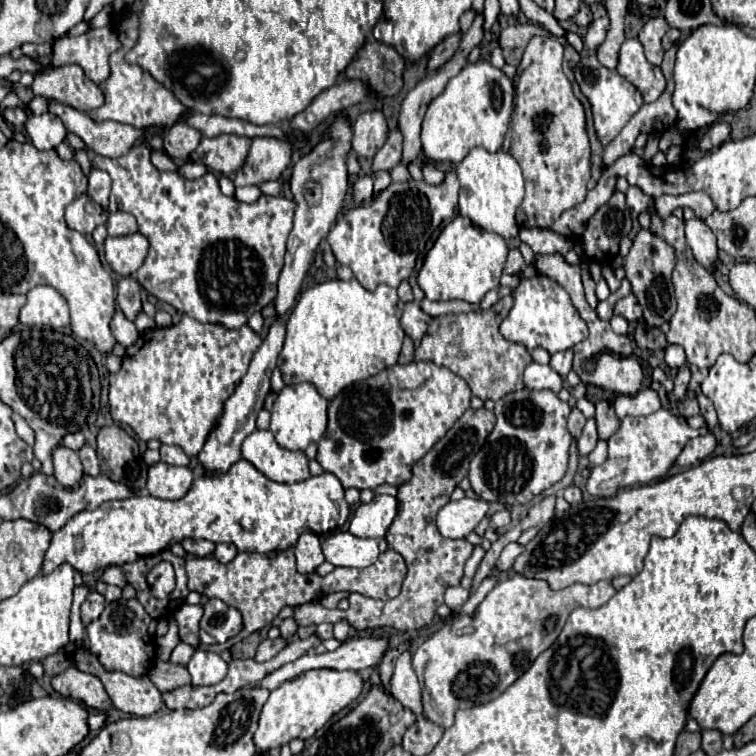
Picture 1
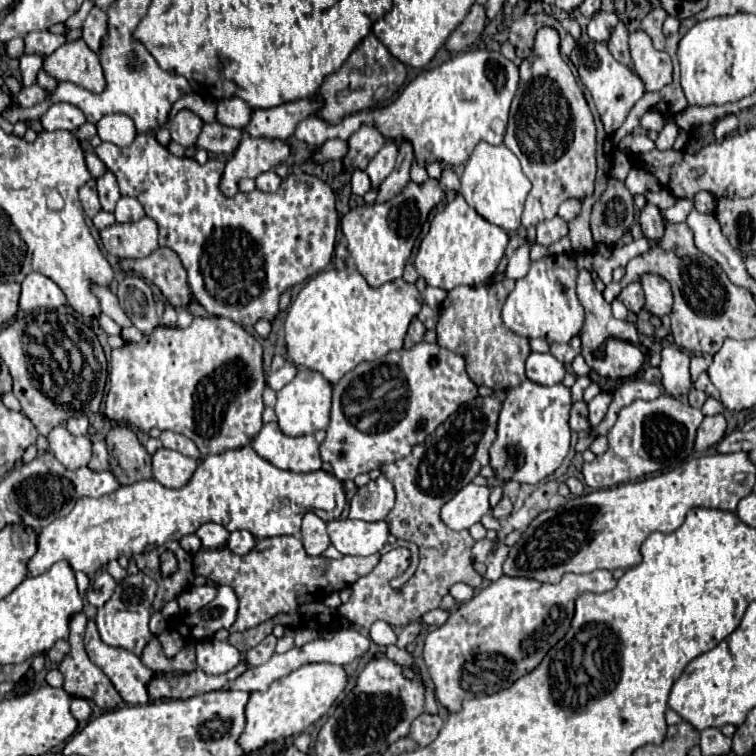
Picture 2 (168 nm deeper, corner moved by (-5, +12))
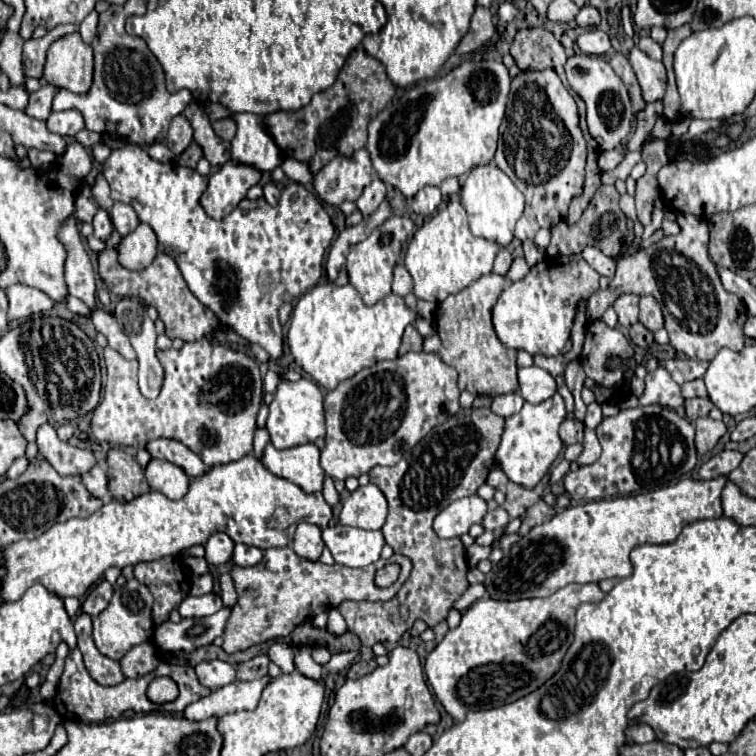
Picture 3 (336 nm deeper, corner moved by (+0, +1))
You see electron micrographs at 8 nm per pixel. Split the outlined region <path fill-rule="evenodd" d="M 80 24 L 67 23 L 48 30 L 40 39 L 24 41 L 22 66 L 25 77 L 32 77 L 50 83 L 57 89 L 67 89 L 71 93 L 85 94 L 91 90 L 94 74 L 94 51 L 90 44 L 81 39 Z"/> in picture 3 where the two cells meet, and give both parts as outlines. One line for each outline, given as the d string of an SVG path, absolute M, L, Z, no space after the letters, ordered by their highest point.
M67 23L48 30L47 35L40 39L24 41L22 49L22 66L25 77L32 77L43 81L46 53L55 40L63 39L66 35L78 32L80 24Z
M80 33L66 35L55 40L46 53L43 81L54 85L57 89L67 89L71 93L85 94L91 90L94 74L94 51L90 44L85 44Z

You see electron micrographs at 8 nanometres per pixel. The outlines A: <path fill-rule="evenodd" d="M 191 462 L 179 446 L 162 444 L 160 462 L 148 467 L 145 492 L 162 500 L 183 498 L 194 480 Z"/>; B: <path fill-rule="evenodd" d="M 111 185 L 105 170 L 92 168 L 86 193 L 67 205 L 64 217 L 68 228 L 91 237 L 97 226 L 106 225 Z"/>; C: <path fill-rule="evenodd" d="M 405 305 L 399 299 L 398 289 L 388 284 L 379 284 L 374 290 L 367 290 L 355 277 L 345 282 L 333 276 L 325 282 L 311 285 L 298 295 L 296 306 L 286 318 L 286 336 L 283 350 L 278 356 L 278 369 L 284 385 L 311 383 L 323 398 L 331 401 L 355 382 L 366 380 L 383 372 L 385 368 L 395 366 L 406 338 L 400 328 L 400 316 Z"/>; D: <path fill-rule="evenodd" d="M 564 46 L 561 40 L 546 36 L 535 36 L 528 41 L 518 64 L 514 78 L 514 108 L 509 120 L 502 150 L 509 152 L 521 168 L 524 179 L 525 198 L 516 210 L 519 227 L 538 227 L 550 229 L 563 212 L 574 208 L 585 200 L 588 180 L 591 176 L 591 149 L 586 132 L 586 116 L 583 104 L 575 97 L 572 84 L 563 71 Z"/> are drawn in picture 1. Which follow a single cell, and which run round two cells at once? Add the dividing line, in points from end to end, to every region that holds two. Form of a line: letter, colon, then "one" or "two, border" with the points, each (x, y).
A: two, border (160, 461), (173, 465), (190, 466)
B: two, border (85, 193), (90, 195), (107, 211)
C: one
D: one

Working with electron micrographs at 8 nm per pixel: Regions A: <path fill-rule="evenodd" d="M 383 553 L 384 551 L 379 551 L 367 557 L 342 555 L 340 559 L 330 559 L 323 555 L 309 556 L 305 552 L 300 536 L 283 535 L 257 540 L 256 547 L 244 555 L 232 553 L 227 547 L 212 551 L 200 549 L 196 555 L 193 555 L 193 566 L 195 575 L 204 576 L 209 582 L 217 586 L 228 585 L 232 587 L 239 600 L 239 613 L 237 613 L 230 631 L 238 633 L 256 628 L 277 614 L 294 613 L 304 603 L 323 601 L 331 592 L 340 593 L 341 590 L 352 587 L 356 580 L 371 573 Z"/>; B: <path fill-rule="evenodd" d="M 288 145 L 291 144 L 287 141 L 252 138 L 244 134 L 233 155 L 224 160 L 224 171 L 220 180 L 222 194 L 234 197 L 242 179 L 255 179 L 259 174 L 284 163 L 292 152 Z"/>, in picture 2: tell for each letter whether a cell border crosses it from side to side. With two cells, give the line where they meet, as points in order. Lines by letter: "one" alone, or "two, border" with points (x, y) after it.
A: one
B: one

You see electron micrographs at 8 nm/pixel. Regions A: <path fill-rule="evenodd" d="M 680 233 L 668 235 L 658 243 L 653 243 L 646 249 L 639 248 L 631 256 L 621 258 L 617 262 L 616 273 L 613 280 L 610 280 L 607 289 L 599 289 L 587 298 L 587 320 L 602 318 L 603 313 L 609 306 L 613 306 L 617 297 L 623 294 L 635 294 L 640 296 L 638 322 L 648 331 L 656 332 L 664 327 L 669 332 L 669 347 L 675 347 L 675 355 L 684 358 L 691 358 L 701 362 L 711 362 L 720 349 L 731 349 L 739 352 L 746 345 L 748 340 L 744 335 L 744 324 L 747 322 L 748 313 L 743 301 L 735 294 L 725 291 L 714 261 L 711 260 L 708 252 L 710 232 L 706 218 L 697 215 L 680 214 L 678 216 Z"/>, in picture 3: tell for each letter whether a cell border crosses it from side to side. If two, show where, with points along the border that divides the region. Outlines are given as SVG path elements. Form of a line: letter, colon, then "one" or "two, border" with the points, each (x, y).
A: two, border (640, 296), (650, 294), (654, 298), (660, 306), (664, 326)

